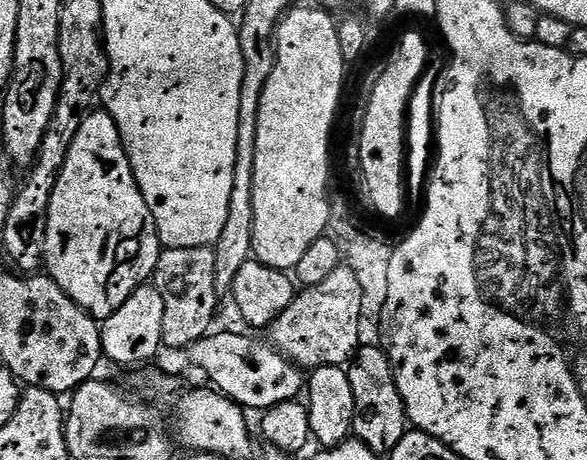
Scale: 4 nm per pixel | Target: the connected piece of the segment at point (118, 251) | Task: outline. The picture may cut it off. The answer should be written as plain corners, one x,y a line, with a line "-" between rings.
92,111
81,123
77,135
73,139
73,147
69,147
69,155
65,155
65,167
61,167
61,175
57,175
57,187
53,187
53,199
49,199
49,219
47,220
47,230
45,231
45,269
54,281
68,293
76,303
92,317
96,319
106,319
133,295
133,291
141,285
146,285
155,276
155,268
159,262
161,246
157,227
153,219
153,211
149,211
149,203
145,203
145,195
137,187
137,179
133,175
133,167
127,158
125,147
121,143
121,131
117,131
117,123
113,123
113,115
106,111

